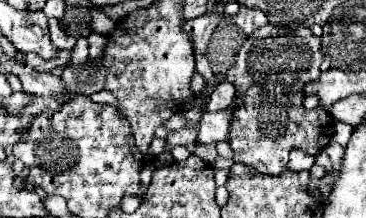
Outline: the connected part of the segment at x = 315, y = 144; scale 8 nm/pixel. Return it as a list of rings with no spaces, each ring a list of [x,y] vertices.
[[[266,25],[256,31],[256,35],[250,35],[246,43],[242,45],[236,63],[228,71],[228,81],[236,87],[236,91],[244,97],[242,107],[234,111],[232,117],[232,129],[230,129],[230,147],[234,151],[234,161],[246,165],[250,171],[266,173],[266,175],[282,175],[282,171],[288,165],[288,155],[292,149],[302,149],[308,155],[318,155],[330,141],[334,125],[328,111],[314,109],[306,111],[302,107],[302,83],[308,83],[308,79],[318,79],[320,75],[320,39],[312,35],[310,29],[298,29],[290,31],[286,27]]]

